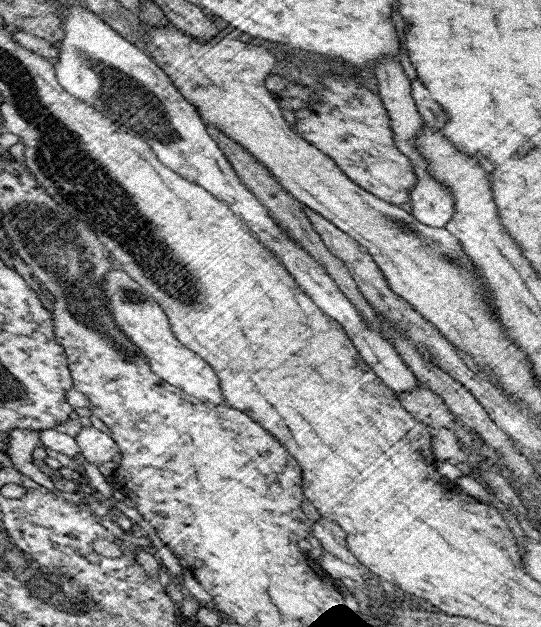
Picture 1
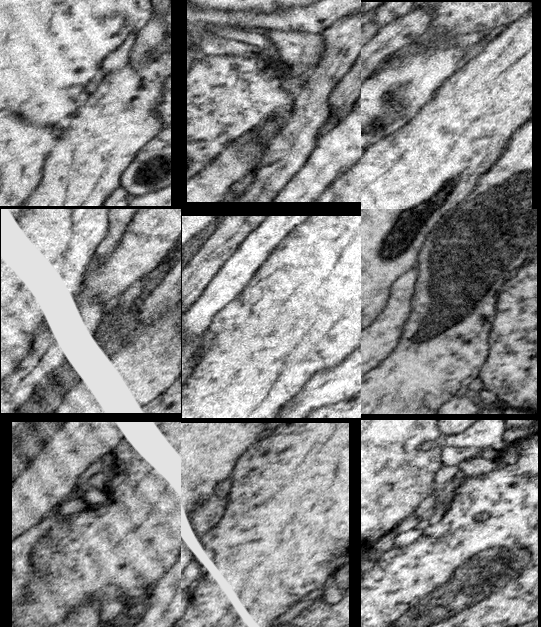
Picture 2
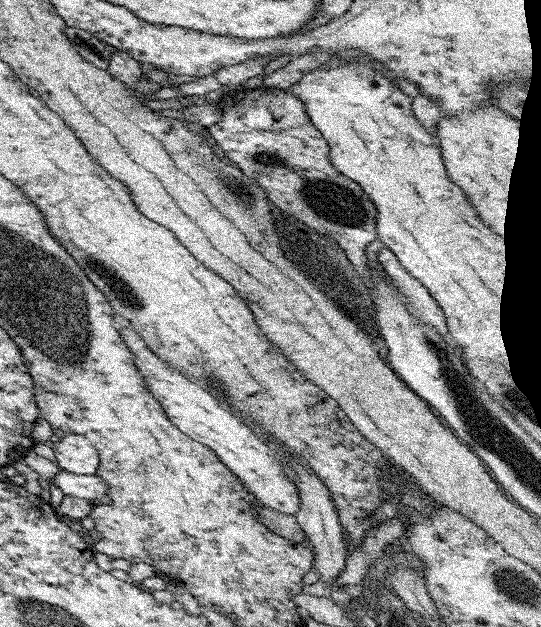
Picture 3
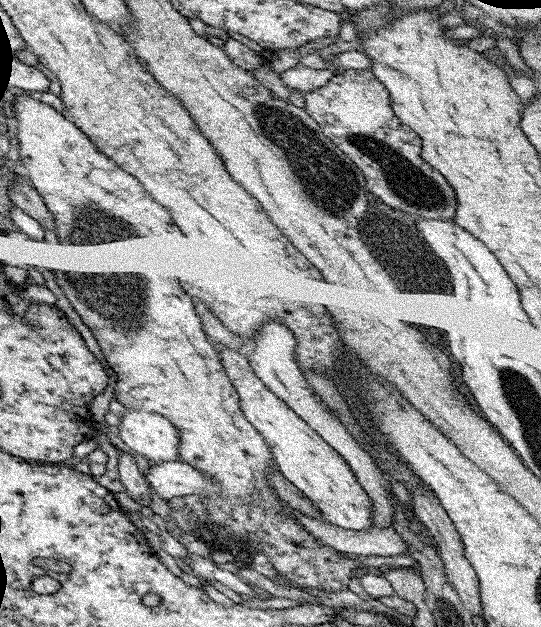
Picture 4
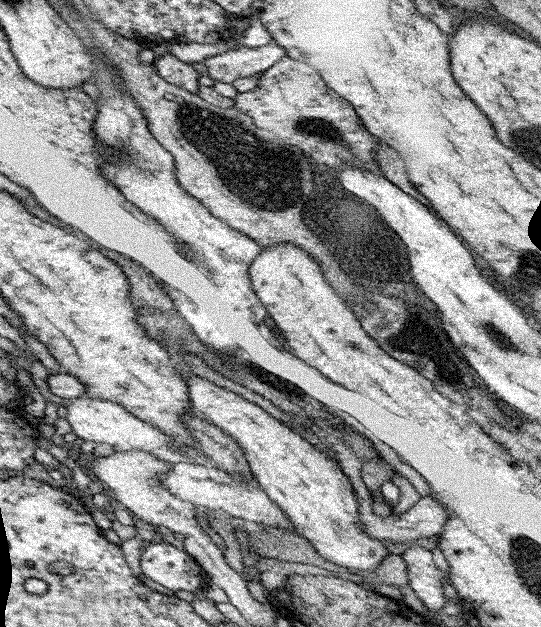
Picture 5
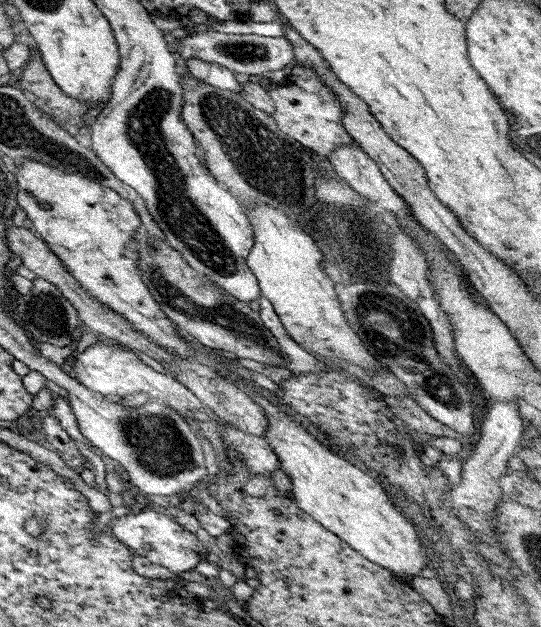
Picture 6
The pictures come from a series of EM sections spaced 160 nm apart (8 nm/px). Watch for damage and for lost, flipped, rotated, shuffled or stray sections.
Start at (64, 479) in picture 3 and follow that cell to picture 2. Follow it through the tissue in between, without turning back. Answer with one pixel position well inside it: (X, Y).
(489, 432)

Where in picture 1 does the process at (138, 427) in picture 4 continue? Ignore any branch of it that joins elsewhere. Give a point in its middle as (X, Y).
(95, 448)

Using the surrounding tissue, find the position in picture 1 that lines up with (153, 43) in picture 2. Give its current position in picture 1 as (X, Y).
(385, 52)

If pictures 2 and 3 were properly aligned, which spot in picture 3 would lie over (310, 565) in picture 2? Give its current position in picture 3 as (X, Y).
(198, 598)

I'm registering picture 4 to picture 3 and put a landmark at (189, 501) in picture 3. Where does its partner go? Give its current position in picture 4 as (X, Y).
(249, 499)

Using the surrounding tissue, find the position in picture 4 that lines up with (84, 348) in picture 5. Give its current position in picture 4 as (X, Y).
(140, 337)

